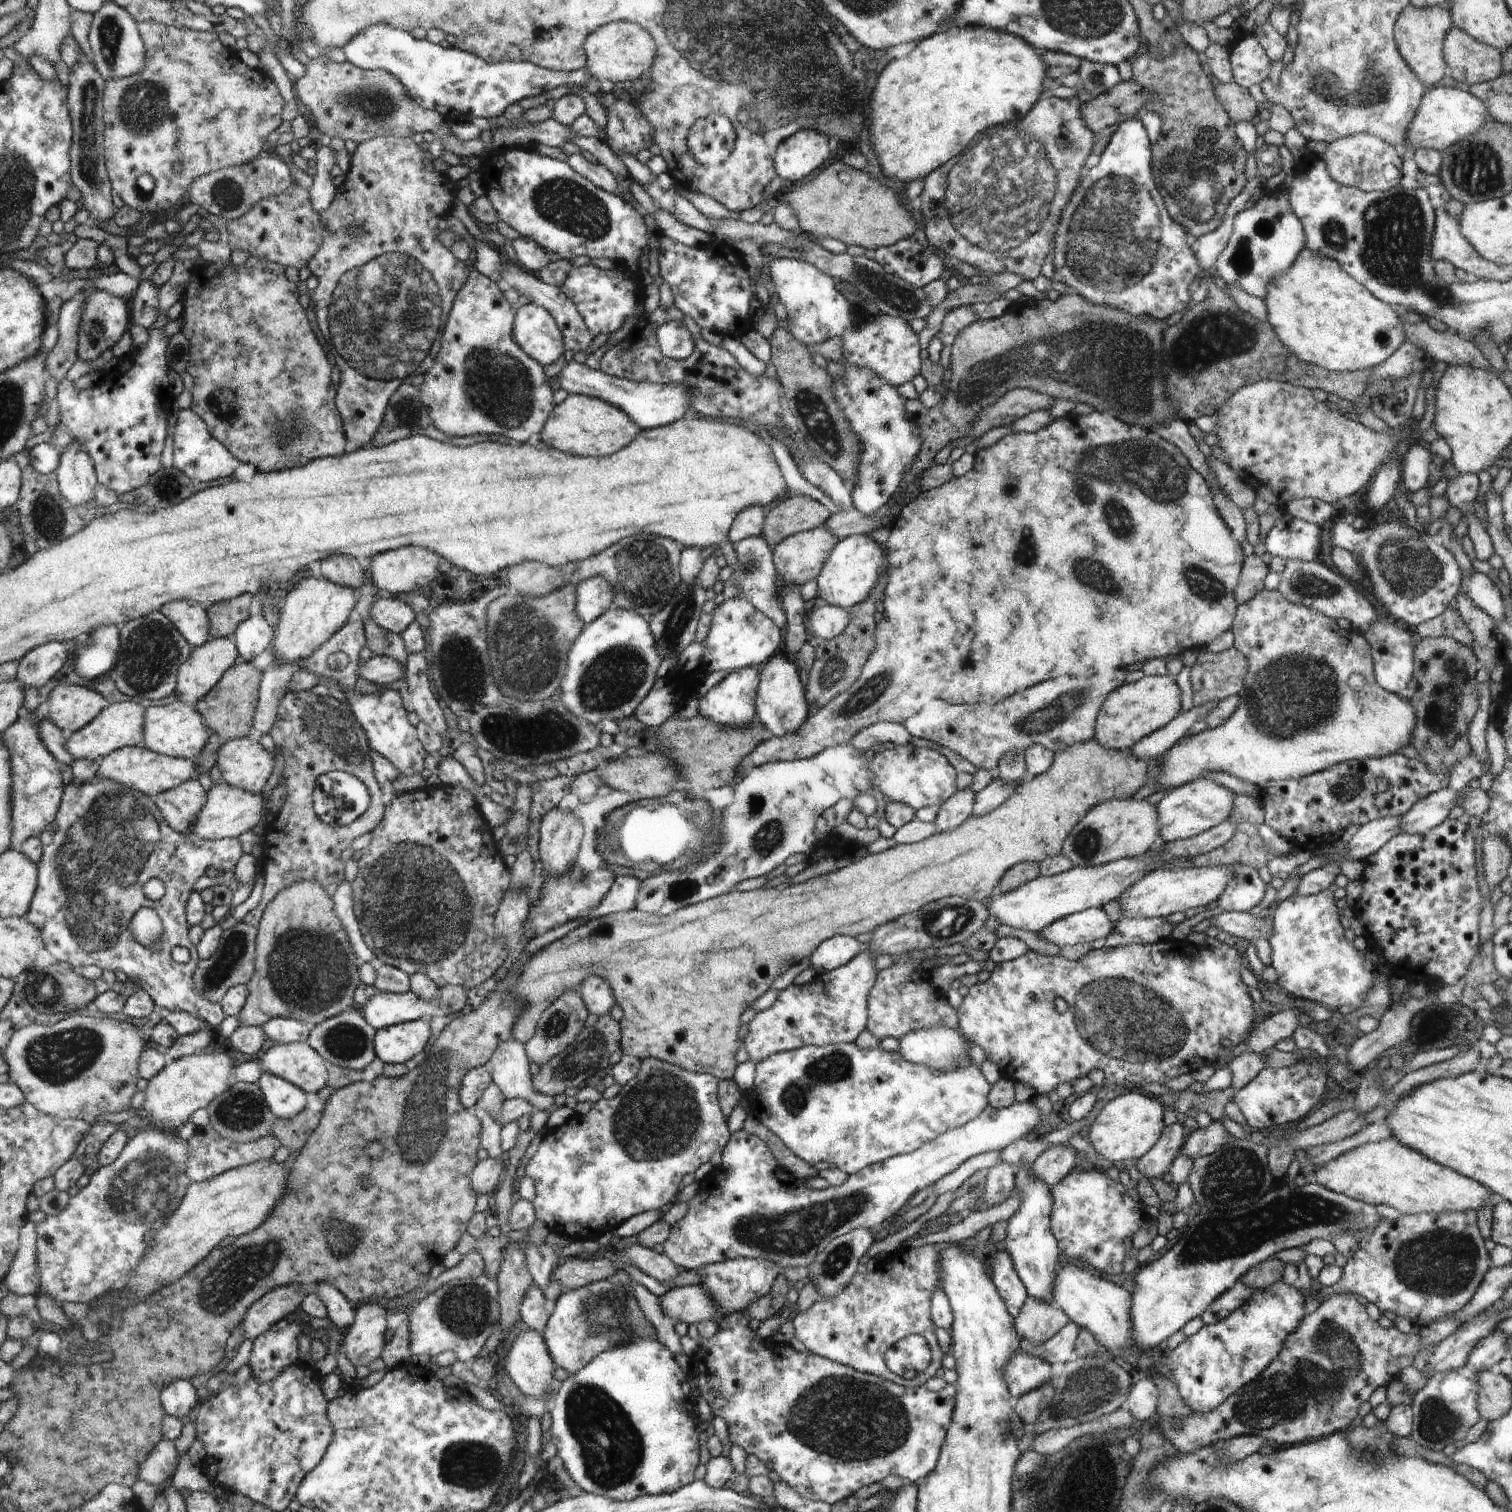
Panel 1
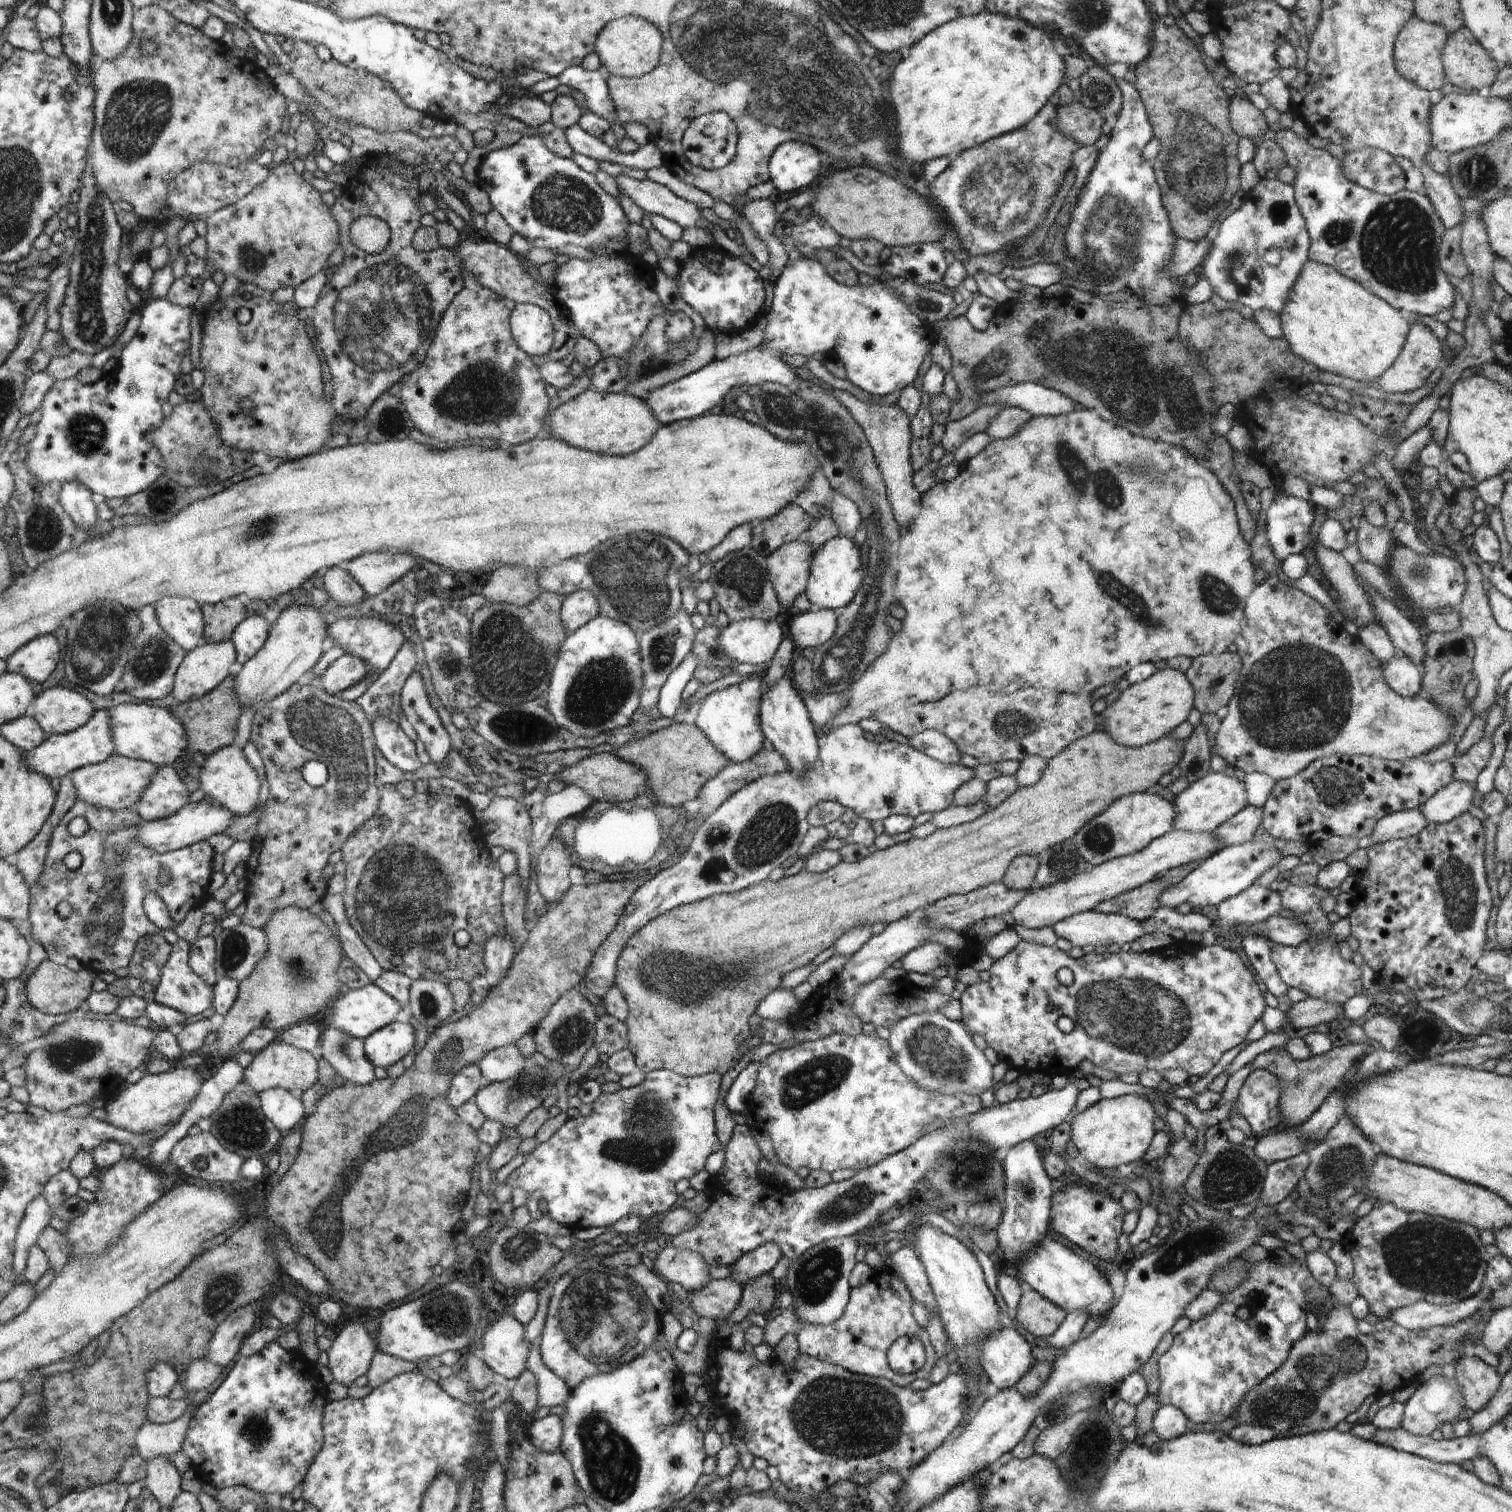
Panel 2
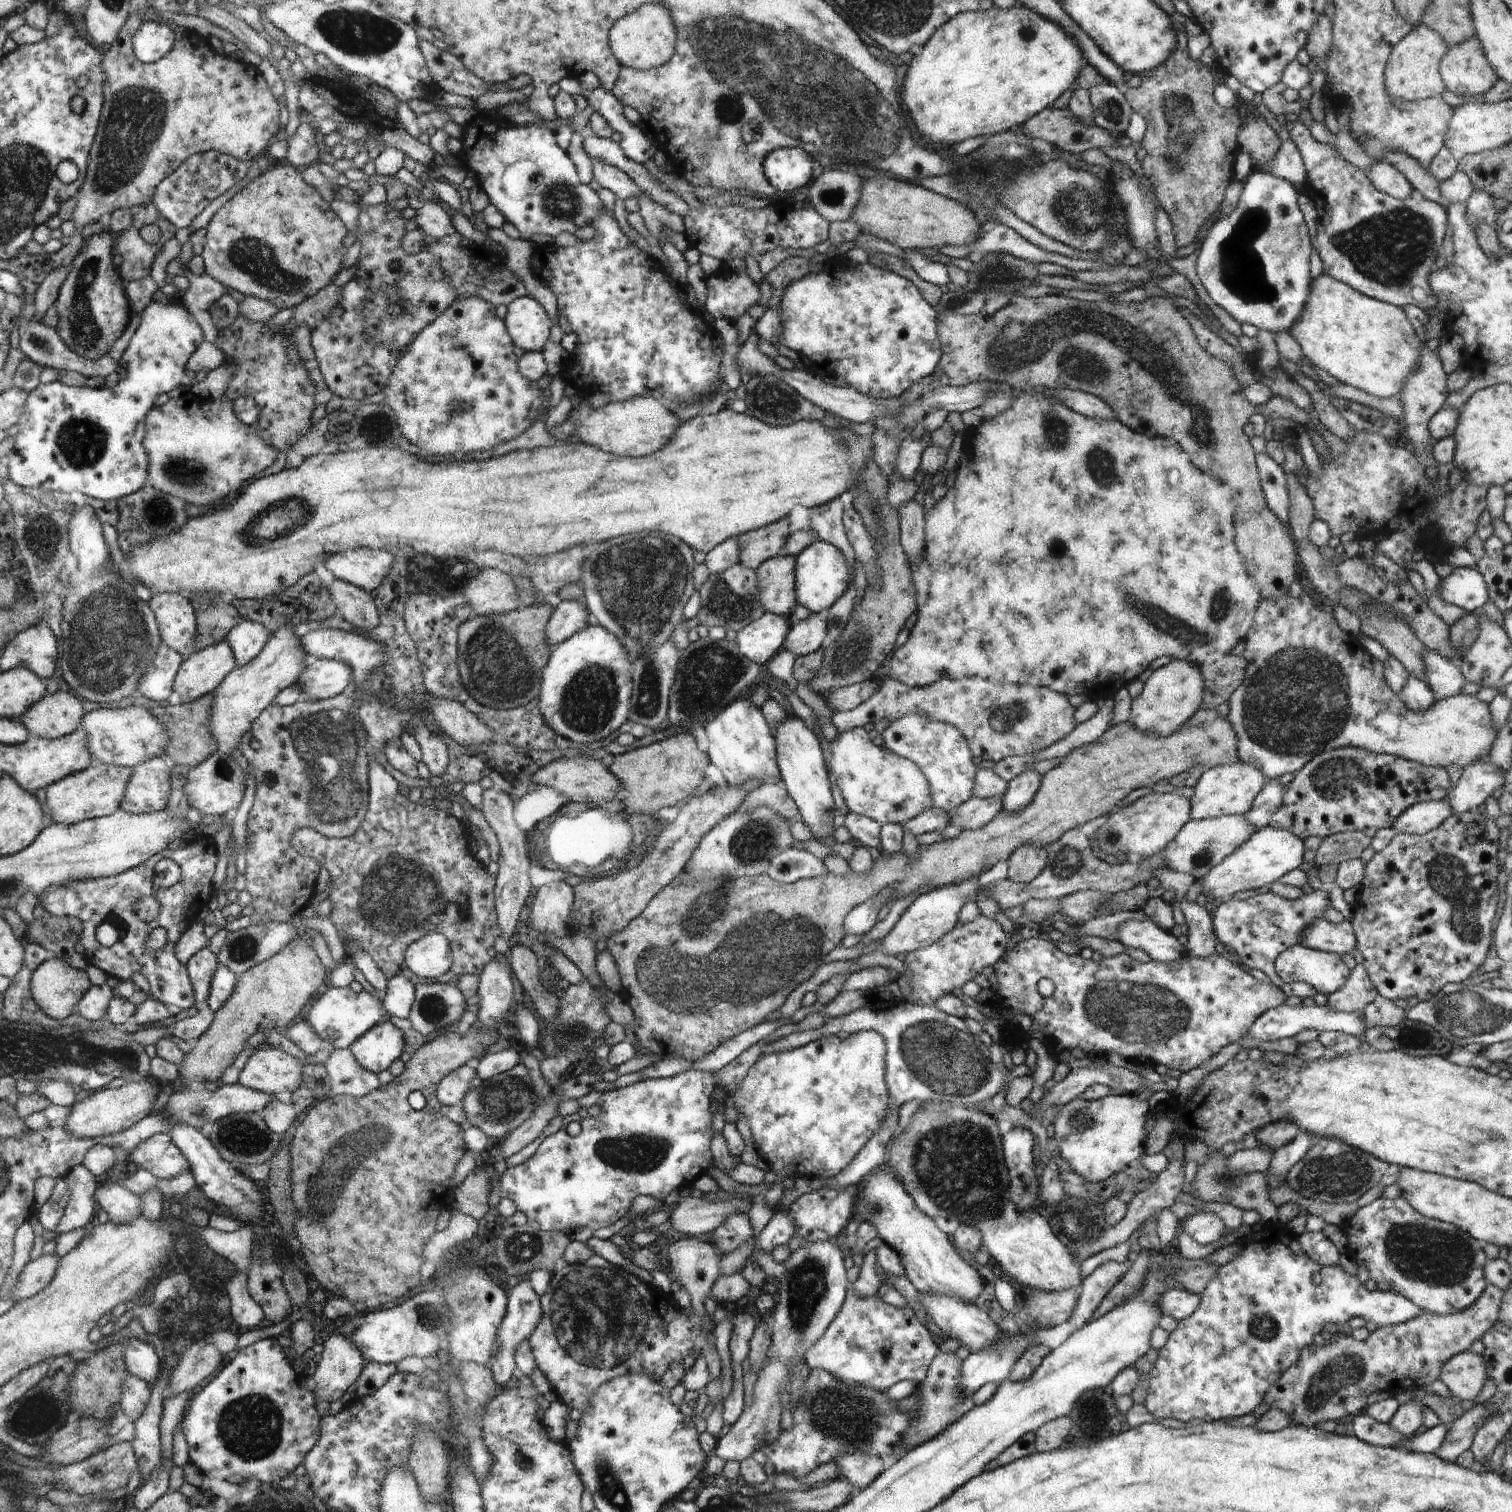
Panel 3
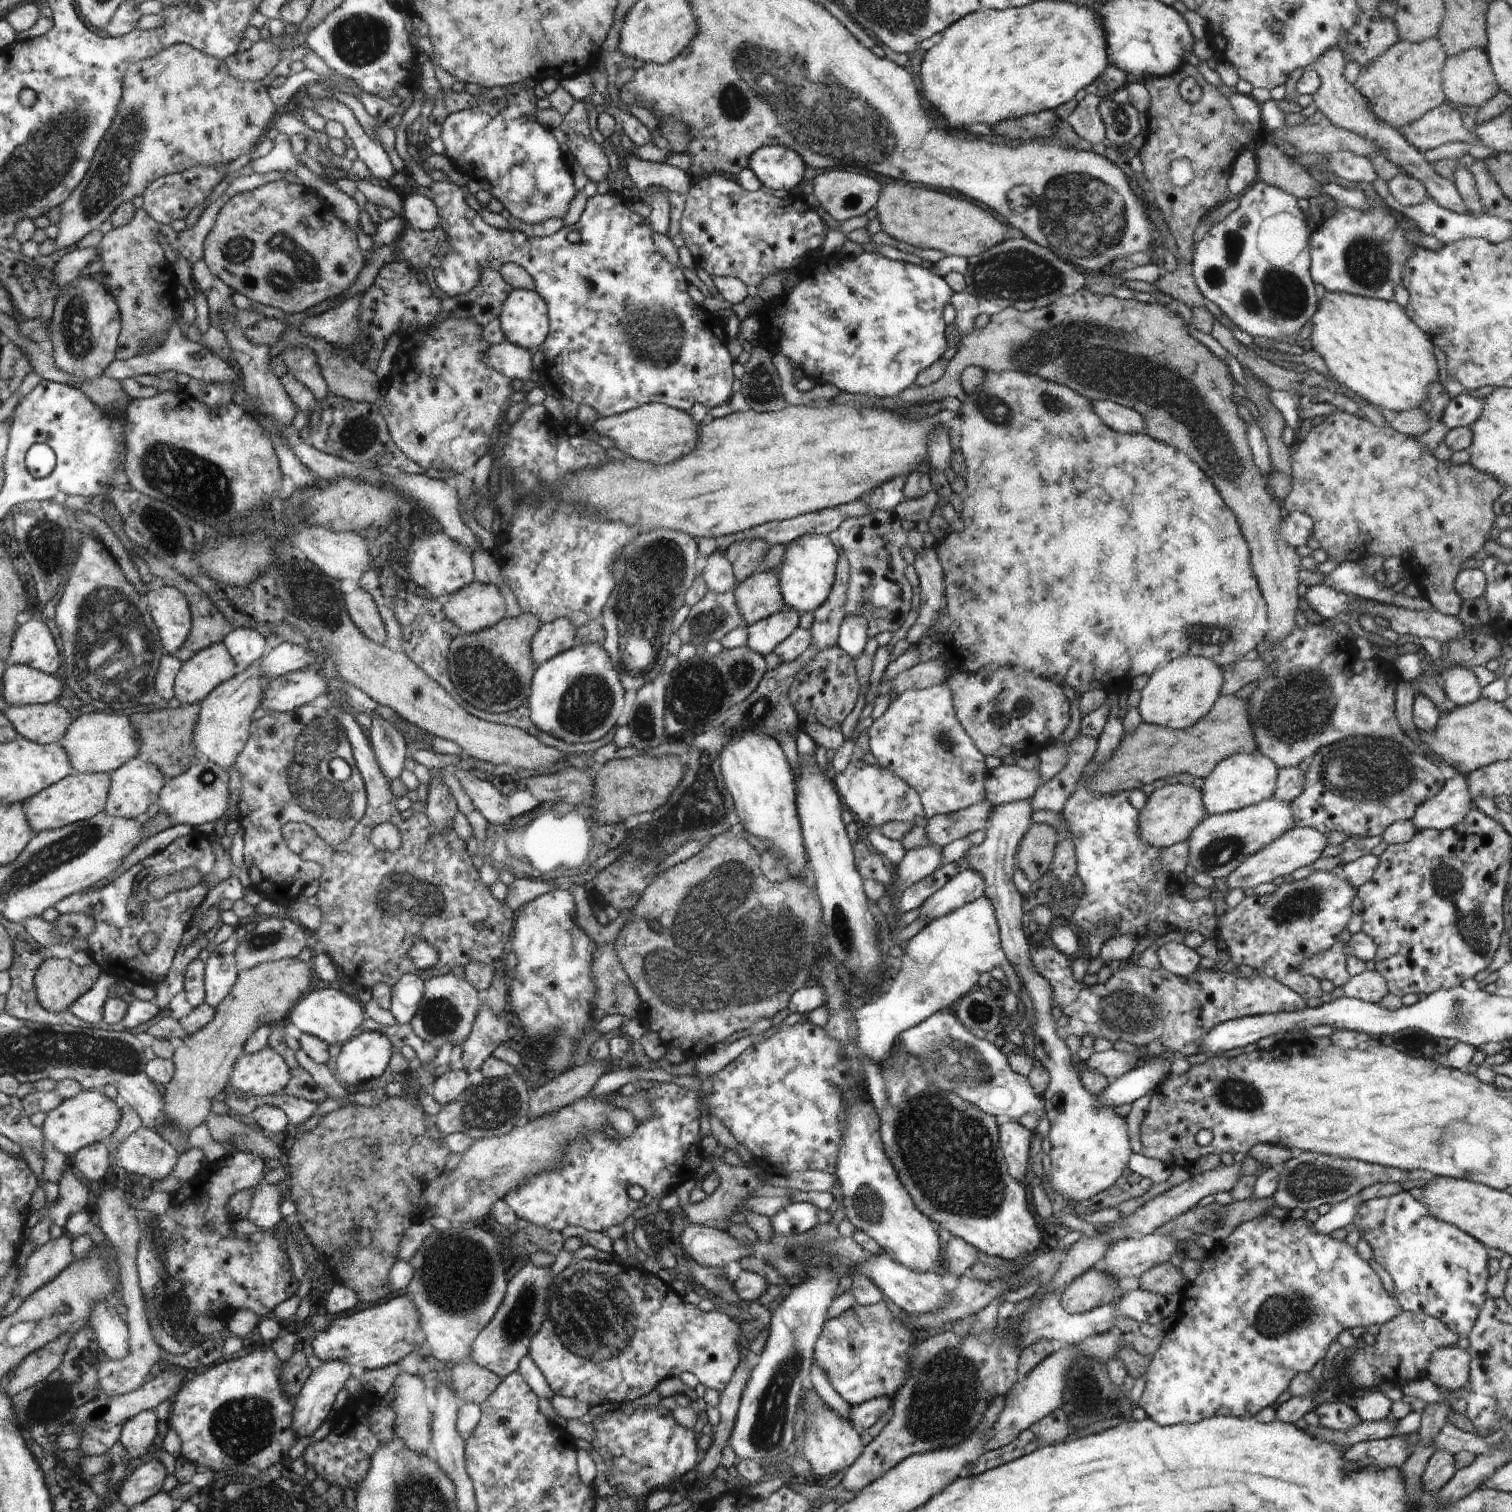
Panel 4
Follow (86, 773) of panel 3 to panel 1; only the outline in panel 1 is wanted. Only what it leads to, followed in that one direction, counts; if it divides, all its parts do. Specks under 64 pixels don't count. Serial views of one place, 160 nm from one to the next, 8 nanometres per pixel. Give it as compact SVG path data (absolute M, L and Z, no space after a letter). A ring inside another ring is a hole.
M138 746L118 750L102 759L98 778L106 778L106 780L112 780L112 782L116 780L122 786L128 786L136 792L144 792L144 794L157 799L162 792L171 791L172 788L180 787L180 784L187 783L188 780L197 779L199 776L199 774L196 774L197 771L194 760L172 758L158 754L158 752L152 752L150 748Z

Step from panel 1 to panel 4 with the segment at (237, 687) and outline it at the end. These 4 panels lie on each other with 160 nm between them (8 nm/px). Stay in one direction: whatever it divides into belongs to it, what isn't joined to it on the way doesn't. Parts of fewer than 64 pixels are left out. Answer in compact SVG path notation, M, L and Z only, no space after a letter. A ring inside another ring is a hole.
M192 703L173 709L159 709L131 715L133 723L139 729L140 740L143 741L142 755L148 758L150 762L157 764L160 767L160 772L166 776L172 778L182 775L193 764L200 762L194 742L200 709L199 704Z

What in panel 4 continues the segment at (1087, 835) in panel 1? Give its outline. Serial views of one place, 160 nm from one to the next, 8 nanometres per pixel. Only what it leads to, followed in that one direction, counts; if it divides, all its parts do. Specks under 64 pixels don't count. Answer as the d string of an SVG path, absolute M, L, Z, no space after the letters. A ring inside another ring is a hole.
M1181 783L1169 784L1154 789L1152 794L1147 796L1144 807L1139 810L1139 836L1146 845L1163 849L1188 840L1190 832L1206 815L1200 789Z

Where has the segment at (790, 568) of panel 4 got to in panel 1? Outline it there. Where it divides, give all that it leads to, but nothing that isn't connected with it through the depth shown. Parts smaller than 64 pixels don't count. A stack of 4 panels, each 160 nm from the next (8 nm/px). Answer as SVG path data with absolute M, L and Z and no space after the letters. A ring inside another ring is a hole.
M851 535L839 539L831 557L823 565L823 571L816 578L817 600L838 608L848 609L864 603L879 583L880 576L887 570L887 552L883 541L868 535Z

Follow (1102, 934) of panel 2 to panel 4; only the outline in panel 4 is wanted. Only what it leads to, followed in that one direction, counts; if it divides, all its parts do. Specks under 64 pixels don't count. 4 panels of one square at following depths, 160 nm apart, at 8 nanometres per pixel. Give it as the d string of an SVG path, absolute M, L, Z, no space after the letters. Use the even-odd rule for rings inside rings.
M1175 941L1162 944L1156 949L1156 954L1163 969L1184 978L1197 970L1201 959L1194 949Z

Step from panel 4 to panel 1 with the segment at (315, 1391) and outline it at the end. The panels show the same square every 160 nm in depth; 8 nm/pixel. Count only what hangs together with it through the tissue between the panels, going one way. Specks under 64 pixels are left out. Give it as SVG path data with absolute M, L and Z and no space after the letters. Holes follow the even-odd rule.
M383 1303L363 1304L356 1312L354 1324L343 1333L341 1350L352 1366L359 1368L380 1358L390 1312Z

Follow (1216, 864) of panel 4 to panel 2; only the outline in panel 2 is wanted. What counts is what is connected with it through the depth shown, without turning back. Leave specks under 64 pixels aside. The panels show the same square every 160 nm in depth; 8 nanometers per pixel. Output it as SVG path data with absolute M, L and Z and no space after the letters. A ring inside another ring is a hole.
M1173 828L1161 837L1155 838L1141 851L1110 859L1093 867L1088 866L1087 871L1068 880L1023 892L1023 897L1011 908L1009 913L1016 925L1027 929L1053 927L1061 920L1084 911L1091 911L1102 901L1110 900L1119 894L1124 894L1126 891L1155 880L1167 870L1196 861L1202 862L1221 847L1222 844L1215 839L1212 833L1191 833Z

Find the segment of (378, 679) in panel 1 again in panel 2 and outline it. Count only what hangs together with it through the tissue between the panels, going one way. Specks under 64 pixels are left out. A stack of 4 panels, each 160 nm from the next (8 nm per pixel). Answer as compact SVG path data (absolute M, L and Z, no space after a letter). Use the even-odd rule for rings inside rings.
M347 652L330 664L321 676L326 689L324 691L335 695L374 674L375 670L371 664Z

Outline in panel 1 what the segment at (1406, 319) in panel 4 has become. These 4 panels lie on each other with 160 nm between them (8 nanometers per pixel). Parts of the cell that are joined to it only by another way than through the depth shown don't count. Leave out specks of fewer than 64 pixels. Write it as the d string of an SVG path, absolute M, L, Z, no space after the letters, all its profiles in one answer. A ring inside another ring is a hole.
M1302 248L1302 252L1300 252L1299 256L1296 256L1296 260L1294 260L1294 264L1292 264L1288 272L1284 272L1280 278L1276 276L1276 280L1272 280L1272 284L1268 284L1268 294L1266 294L1266 298L1264 298L1263 302L1266 304L1266 310L1268 310L1268 323L1274 328L1277 338L1282 342L1282 345L1289 352L1292 352L1296 358L1302 360L1302 362L1314 364L1330 372L1354 372L1366 368L1375 368L1376 366L1383 364L1390 356L1392 356L1392 354L1394 354L1394 352L1396 352L1403 342L1406 341L1402 322L1400 322L1400 317L1394 307L1385 304L1382 300L1378 300L1378 298L1372 296L1362 284L1353 280L1352 276L1348 276L1334 260L1316 256L1316 253L1310 252L1308 248Z

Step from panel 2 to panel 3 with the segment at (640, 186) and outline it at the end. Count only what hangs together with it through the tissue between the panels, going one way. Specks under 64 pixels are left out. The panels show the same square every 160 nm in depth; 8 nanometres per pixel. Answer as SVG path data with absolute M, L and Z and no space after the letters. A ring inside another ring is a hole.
M592 161L593 178L597 180L598 186L614 192L617 199L626 200L630 196L638 198L640 194L646 194L625 172L600 161Z

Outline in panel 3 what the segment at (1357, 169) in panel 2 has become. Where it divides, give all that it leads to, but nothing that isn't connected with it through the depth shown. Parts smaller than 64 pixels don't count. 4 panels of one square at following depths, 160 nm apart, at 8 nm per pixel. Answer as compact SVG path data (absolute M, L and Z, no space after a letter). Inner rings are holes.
M1384 159L1374 161L1365 175L1376 190L1400 200L1410 196L1414 189L1406 177Z

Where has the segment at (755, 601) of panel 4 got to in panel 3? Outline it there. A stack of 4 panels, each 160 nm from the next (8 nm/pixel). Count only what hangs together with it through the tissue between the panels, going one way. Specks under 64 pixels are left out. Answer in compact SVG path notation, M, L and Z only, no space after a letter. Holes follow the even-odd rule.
M792 555L770 557L755 571L765 612L780 616L791 615L798 603L794 557Z

